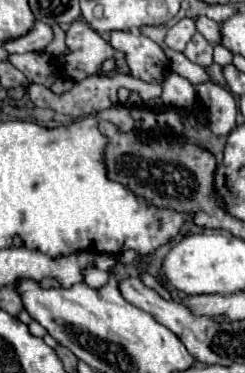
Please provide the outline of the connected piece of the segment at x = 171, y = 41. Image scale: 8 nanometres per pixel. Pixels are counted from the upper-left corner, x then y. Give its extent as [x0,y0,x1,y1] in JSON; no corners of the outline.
[166,17,196,51]

